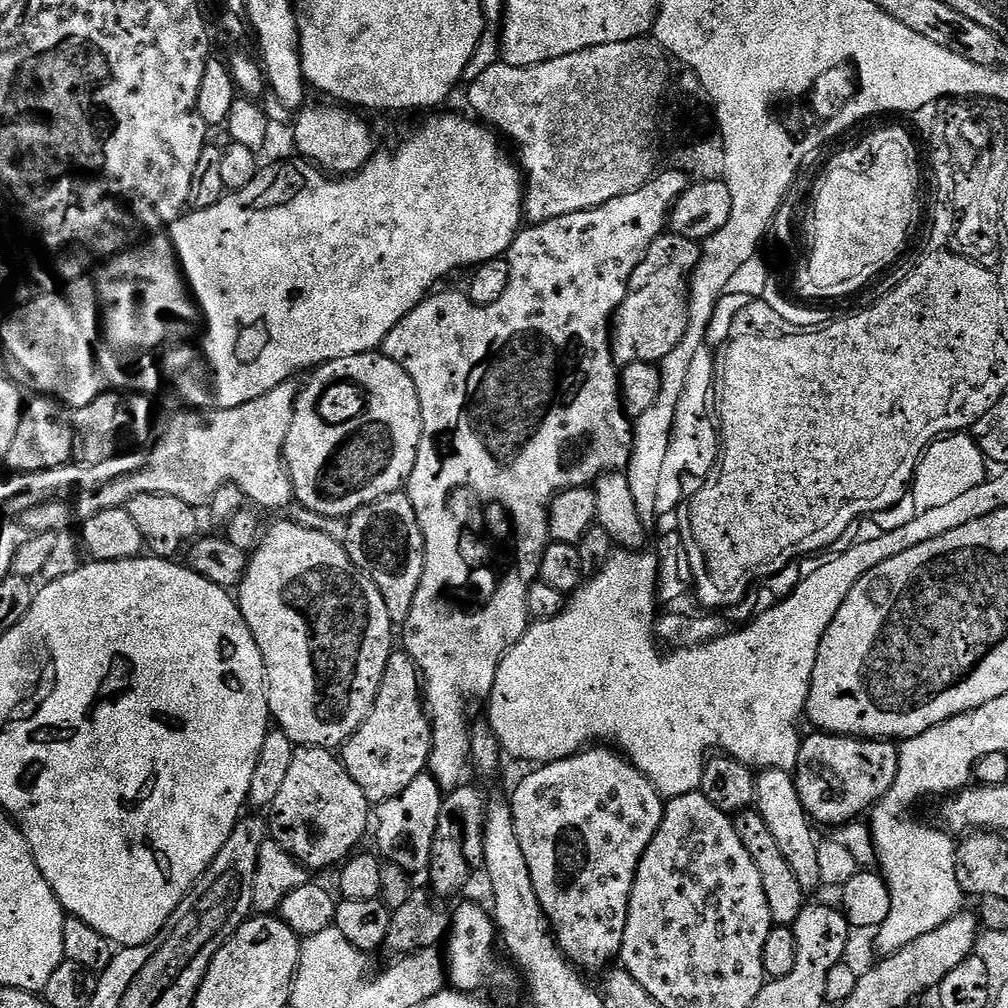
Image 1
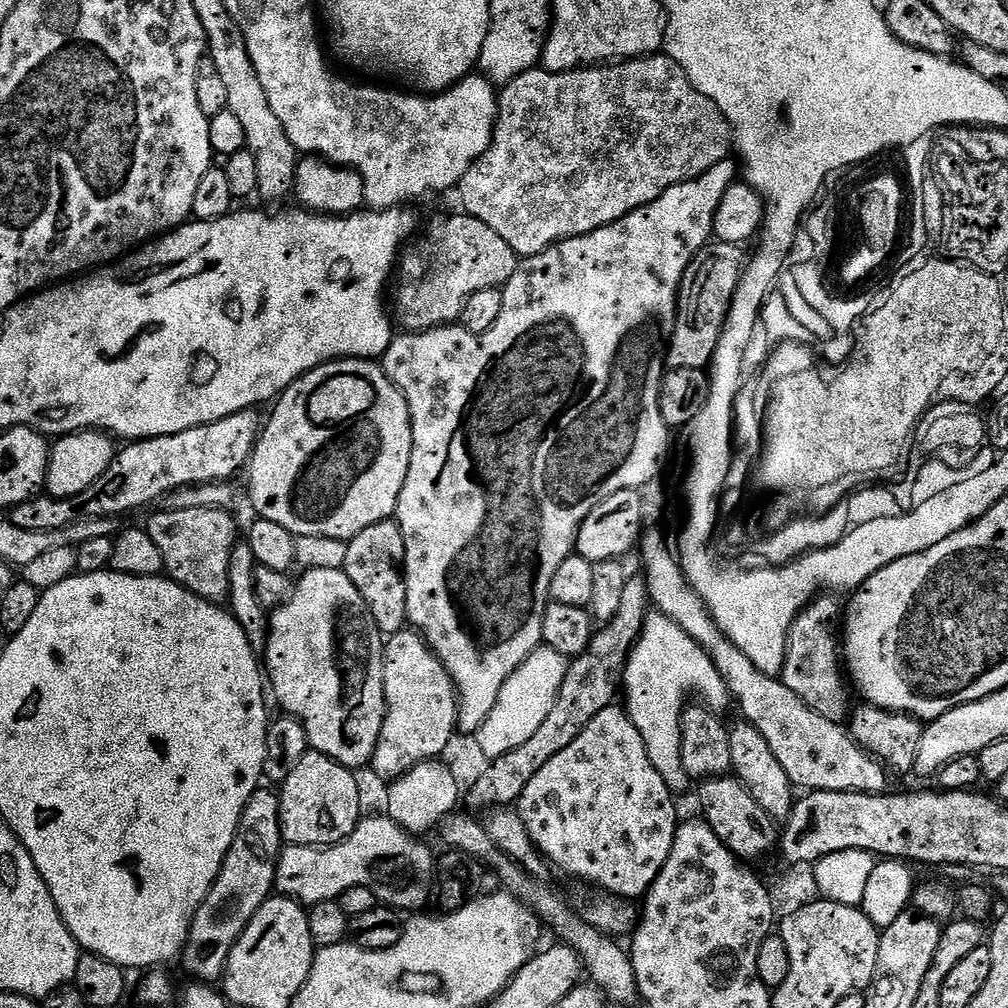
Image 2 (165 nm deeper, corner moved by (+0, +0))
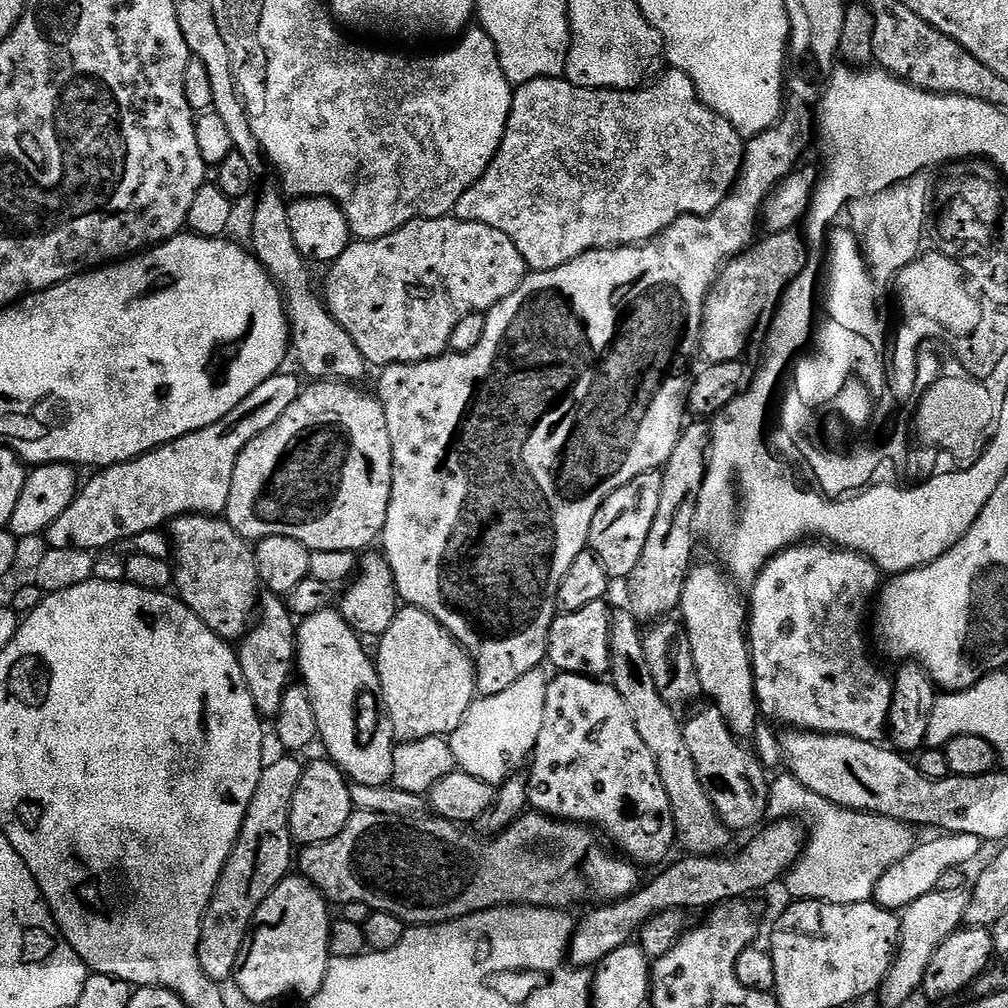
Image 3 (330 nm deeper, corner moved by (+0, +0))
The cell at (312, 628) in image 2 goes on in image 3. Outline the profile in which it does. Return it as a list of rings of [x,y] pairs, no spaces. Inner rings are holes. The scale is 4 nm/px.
[[[327,610],[320,613],[314,613],[312,616],[307,616],[299,621],[296,629],[296,666],[298,669],[298,676],[302,679],[302,687],[308,692],[310,702],[314,706],[314,718],[318,718],[318,730],[320,735],[318,737],[319,743],[324,743],[327,759],[331,760],[345,777],[352,784],[361,784],[362,786],[378,786],[379,788],[385,787],[391,781],[392,767],[394,766],[394,754],[392,753],[394,747],[394,741],[392,738],[392,727],[390,726],[390,718],[388,717],[388,711],[384,709],[384,702],[380,698],[380,679],[376,673],[375,659],[370,658],[370,654],[364,650],[365,641],[354,631],[348,623],[346,623],[342,617],[340,617],[339,611]]]

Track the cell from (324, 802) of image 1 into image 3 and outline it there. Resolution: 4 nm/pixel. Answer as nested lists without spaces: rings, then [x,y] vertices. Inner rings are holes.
[[[327,758],[316,760],[312,765],[309,763],[298,782],[298,790],[294,790],[294,802],[290,810],[290,831],[292,832],[293,841],[297,845],[307,846],[310,844],[324,844],[327,840],[333,840],[344,829],[353,811],[352,789],[344,773]]]

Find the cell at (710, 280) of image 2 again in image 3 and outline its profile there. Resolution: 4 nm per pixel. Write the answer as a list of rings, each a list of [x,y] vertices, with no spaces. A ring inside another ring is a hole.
[[[791,230],[769,235],[747,252],[729,260],[720,271],[715,288],[704,301],[704,326],[700,331],[698,352],[701,357],[704,355],[705,365],[740,360],[768,307],[779,306],[784,291],[804,268],[804,244],[798,233]]]

